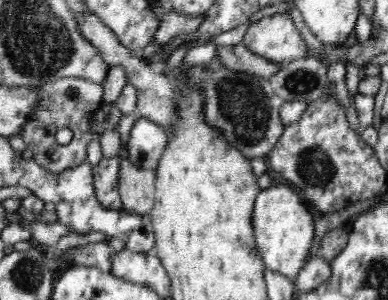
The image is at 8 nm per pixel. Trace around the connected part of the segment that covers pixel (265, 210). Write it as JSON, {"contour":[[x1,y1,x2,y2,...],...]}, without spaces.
{"contour":[[272,184,268,189,260,190,254,200,252,226,256,247,266,268,295,281,309,259,315,222,308,203,289,184]]}

